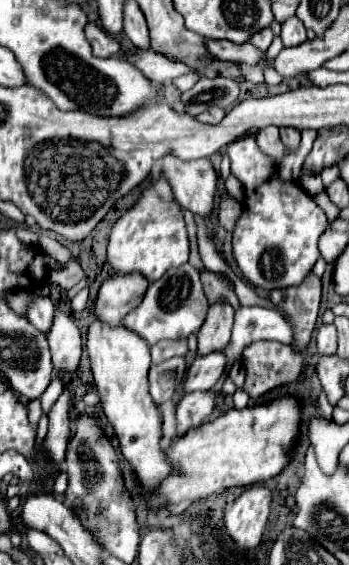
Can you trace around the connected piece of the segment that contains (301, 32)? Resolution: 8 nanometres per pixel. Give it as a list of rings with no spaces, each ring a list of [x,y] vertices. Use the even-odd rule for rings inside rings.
[[[297,16],[289,18],[289,20],[283,24],[281,40],[283,40],[285,46],[297,46],[297,44],[303,44],[303,42],[307,40],[307,30],[305,30],[303,22],[299,22]]]

